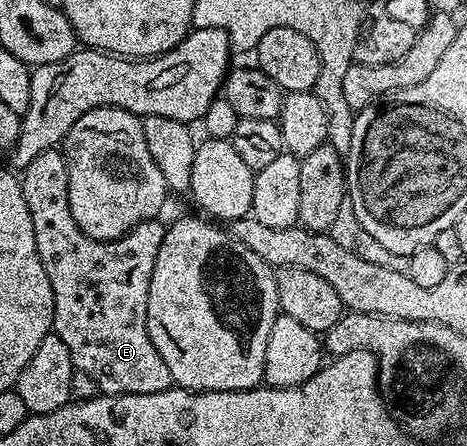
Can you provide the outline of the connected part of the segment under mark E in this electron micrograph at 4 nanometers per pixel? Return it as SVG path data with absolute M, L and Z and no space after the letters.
M56 148L38 154L34 162L22 169L19 181L22 194L26 198L26 206L30 210L30 222L34 222L34 242L38 258L54 290L52 332L62 338L62 342L66 342L73 369L82 374L90 374L90 378L98 382L101 393L105 396L158 394L173 387L170 369L166 362L162 362L162 354L154 350L154 342L150 342L146 314L150 278L154 274L154 262L162 246L165 225L159 224L161 221L153 218L134 226L117 240L95 240L87 236L78 226L78 222L74 222L74 214L70 214L68 167L63 151Z

